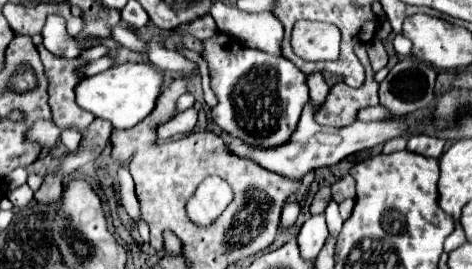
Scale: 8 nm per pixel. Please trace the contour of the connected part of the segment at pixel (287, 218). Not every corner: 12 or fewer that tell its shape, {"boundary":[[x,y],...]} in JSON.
{"boundary":[[290,203],[282,209],[280,231],[292,227],[300,205]]}

